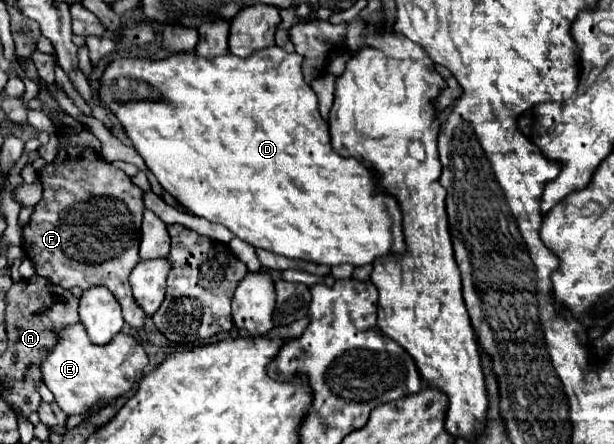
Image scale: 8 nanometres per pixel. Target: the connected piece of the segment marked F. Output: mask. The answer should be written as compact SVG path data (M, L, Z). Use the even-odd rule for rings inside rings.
M63 146L57 158L51 164L43 166L43 170L39 172L39 180L43 184L43 198L35 206L29 224L23 228L21 242L21 250L33 262L35 272L65 290L73 286L79 286L81 290L87 290L91 286L109 288L123 308L125 322L133 328L141 328L145 324L145 312L137 306L129 286L129 274L139 262L137 234L141 230L141 216L145 210L141 190L123 170L111 166L97 152L85 146Z

